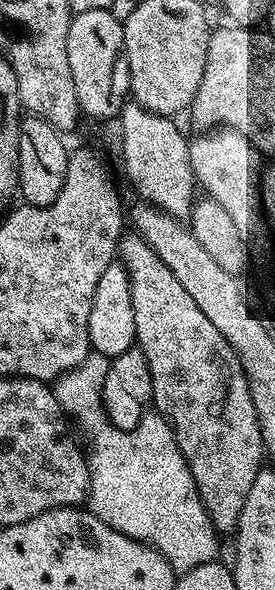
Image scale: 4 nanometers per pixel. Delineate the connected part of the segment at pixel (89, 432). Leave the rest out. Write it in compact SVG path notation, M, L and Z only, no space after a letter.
M92 351L86 356L84 363L59 377L52 385L63 413L67 418L74 420L75 417L82 424L87 439L93 443L87 454L87 465L90 468L90 512L116 531L137 541L143 541L145 545L160 551L175 571L200 567L215 560L219 556L220 534L204 511L204 503L196 491L187 461L175 441L174 430L166 418L157 412L148 411L137 427L128 432L118 429L107 419L106 409L103 407L102 388L104 375L108 375L110 370L110 362L111 358Z

